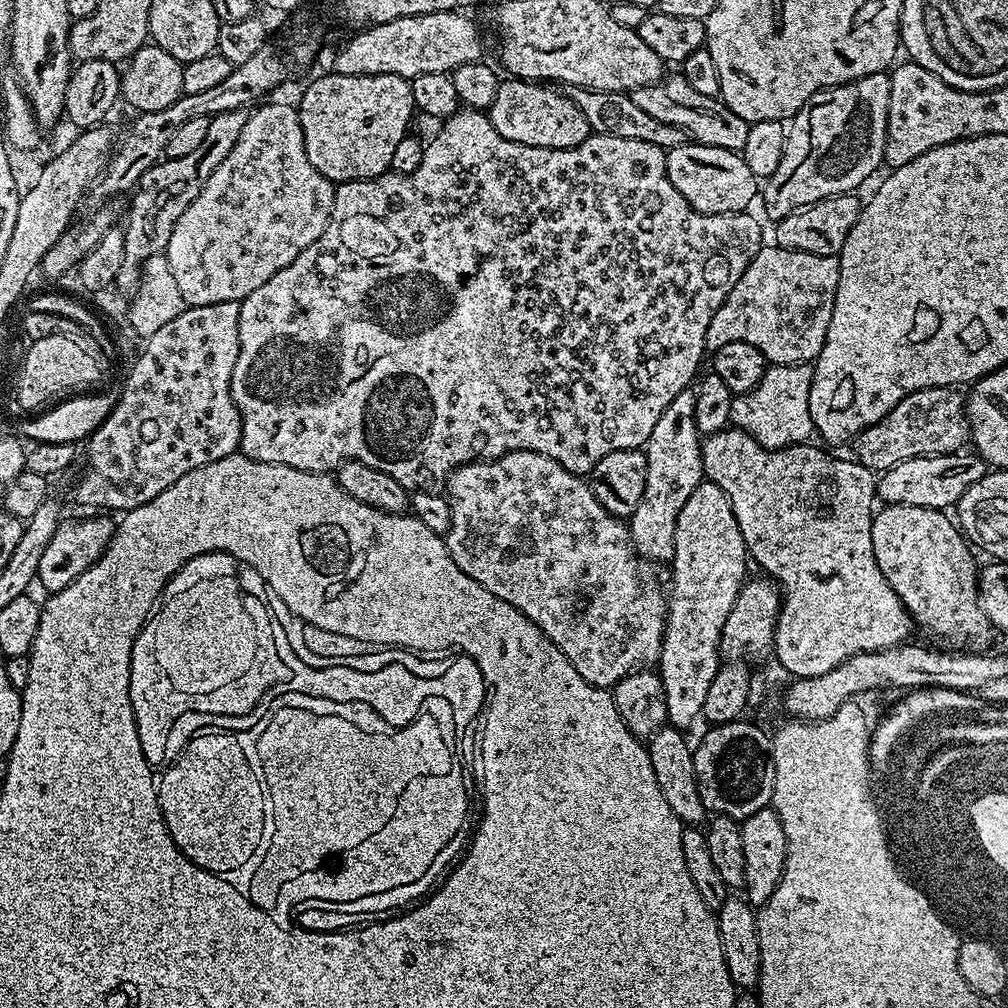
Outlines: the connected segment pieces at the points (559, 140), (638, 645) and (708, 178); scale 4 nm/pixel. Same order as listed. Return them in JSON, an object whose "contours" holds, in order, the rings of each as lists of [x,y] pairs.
{"contours":[[[[505,79],[498,86],[498,94],[494,94],[494,102],[486,111],[494,130],[498,130],[502,138],[510,138],[510,142],[522,142],[526,146],[573,148],[590,134],[586,117],[572,98],[544,82]]],[[[507,452],[496,460],[481,460],[475,464],[464,464],[460,468],[453,468],[451,476],[446,481],[446,495],[450,506],[450,530],[446,537],[446,543],[450,550],[450,558],[470,578],[474,578],[476,584],[482,585],[485,592],[493,598],[506,602],[516,609],[519,615],[530,618],[532,624],[537,624],[546,638],[566,654],[570,666],[599,688],[611,689],[626,674],[637,671],[641,666],[652,666],[660,659],[660,648],[663,646],[665,620],[667,618],[668,605],[665,593],[651,588],[644,581],[640,573],[641,557],[635,547],[629,525],[621,517],[612,516],[598,498],[594,498],[591,483],[581,478],[577,473],[563,468],[558,462],[546,458],[537,452]]],[[[685,142],[677,148],[667,149],[664,157],[670,182],[690,202],[692,208],[706,214],[726,216],[729,212],[751,209],[752,199],[758,196],[758,177],[746,166],[740,152],[722,150],[718,146],[706,146],[695,142]]]]}

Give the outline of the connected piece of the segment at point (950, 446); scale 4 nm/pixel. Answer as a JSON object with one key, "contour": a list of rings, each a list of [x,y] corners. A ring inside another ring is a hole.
{"contour":[[[955,387],[927,388],[914,394],[906,394],[890,414],[886,414],[874,426],[862,430],[854,438],[856,444],[855,459],[870,471],[883,474],[898,462],[906,462],[910,458],[926,458],[927,456],[950,455],[959,453],[969,443],[970,429],[966,400],[959,396]]]}

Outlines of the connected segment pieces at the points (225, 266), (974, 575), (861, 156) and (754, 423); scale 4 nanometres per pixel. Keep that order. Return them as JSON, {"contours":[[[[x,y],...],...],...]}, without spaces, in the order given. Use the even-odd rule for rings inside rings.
{"contours":[[[[261,103],[251,109],[246,126],[242,126],[242,134],[238,134],[238,142],[234,142],[234,150],[230,150],[230,154],[226,154],[226,158],[222,158],[218,170],[214,170],[214,174],[210,174],[210,178],[206,182],[206,186],[202,186],[198,198],[194,198],[194,202],[190,202],[190,206],[186,210],[182,210],[182,218],[178,218],[178,222],[174,226],[174,234],[170,234],[166,257],[170,264],[170,271],[174,274],[175,281],[178,282],[179,293],[188,306],[210,306],[214,302],[245,300],[251,292],[258,290],[258,286],[262,286],[262,282],[267,282],[268,279],[274,278],[274,274],[278,274],[278,270],[290,266],[290,262],[294,262],[294,258],[298,258],[298,254],[302,254],[302,250],[306,250],[306,246],[318,242],[318,238],[322,238],[322,234],[326,230],[328,221],[332,219],[336,190],[333,181],[318,174],[318,170],[314,170],[310,158],[306,158],[306,142],[302,138],[302,122],[299,111],[293,105],[291,108],[288,104],[268,103]]],[[[889,504],[881,507],[872,517],[872,541],[874,542],[874,558],[878,562],[878,570],[882,570],[882,574],[886,574],[886,582],[890,582],[890,586],[894,590],[894,594],[898,594],[898,598],[902,602],[902,606],[911,616],[913,625],[917,629],[920,628],[924,632],[929,632],[932,636],[937,636],[940,640],[976,640],[979,636],[984,636],[990,632],[988,618],[982,606],[980,605],[980,590],[978,587],[978,563],[972,557],[973,549],[964,538],[964,533],[960,531],[957,521],[952,520],[947,511],[938,509],[923,508],[922,506],[902,506],[901,504]]],[[[887,71],[858,78],[849,84],[839,84],[833,88],[823,88],[815,92],[810,99],[796,111],[786,128],[782,162],[778,170],[770,174],[762,184],[764,212],[772,222],[781,220],[797,212],[800,208],[810,206],[819,200],[837,196],[843,192],[855,193],[859,184],[864,184],[876,172],[876,167],[884,164],[884,147],[886,146],[886,118],[890,102],[891,75]]],[[[772,364],[765,367],[762,382],[741,396],[733,395],[730,406],[730,424],[740,428],[750,438],[754,438],[764,448],[789,448],[791,444],[803,444],[814,436],[810,418],[810,382],[812,381],[812,364]]]]}

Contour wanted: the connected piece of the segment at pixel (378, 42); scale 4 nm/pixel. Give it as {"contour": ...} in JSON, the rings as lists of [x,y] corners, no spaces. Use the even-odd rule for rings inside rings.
{"contour":[[[447,12],[446,14],[422,14],[418,18],[394,18],[394,22],[374,24],[359,29],[357,36],[352,36],[344,44],[344,49],[336,56],[335,71],[341,76],[377,76],[394,74],[411,82],[418,74],[451,74],[458,66],[477,63],[484,52],[480,41],[480,32],[471,20],[471,15],[464,12]]]}

